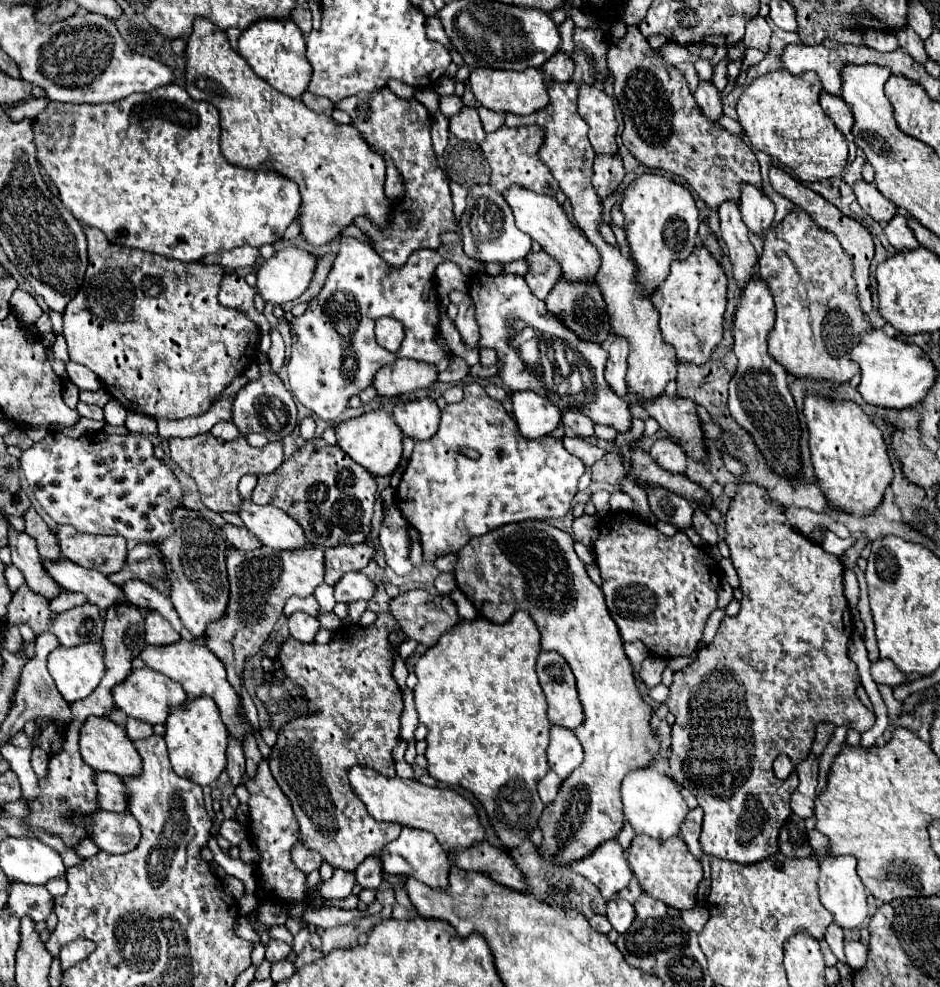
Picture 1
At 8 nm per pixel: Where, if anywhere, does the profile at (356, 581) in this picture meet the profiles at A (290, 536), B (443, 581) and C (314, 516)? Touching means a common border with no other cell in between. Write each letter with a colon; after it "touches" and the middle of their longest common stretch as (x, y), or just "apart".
A: apart
B: apart
C: apart

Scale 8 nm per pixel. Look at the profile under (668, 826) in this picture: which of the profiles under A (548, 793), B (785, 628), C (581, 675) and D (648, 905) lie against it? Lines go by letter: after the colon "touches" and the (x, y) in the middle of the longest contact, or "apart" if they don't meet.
A: apart
B: touches (674, 781)
C: touches (620, 785)
D: apart

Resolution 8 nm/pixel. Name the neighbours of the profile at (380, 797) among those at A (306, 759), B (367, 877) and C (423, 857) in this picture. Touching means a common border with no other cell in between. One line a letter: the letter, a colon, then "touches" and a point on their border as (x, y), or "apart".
A: touches (361, 800)
B: apart
C: touches (428, 832)

